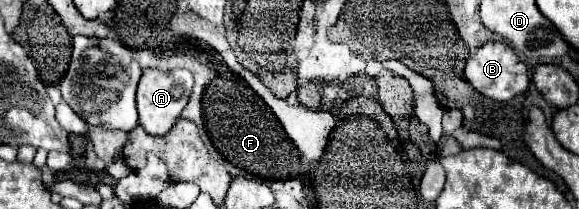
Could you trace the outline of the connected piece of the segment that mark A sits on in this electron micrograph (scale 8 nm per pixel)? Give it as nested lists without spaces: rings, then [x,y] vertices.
[[[146,68],[142,78],[140,78],[138,94],[136,94],[140,126],[152,136],[168,134],[170,128],[180,118],[184,106],[188,104],[188,98],[192,94],[192,86],[194,86],[194,78],[192,78],[190,70],[178,68],[178,70],[172,70],[172,72],[162,72],[162,70],[156,70],[156,68]]]

